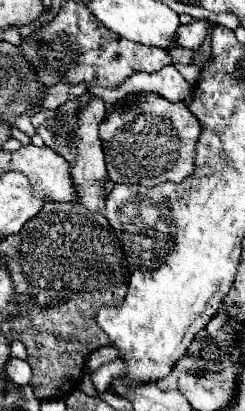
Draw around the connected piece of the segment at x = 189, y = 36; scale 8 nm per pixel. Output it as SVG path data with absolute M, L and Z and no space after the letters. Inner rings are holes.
M192 20L190 24L184 24L178 28L176 32L176 40L180 42L182 48L190 48L190 50L198 50L210 30L210 20Z

